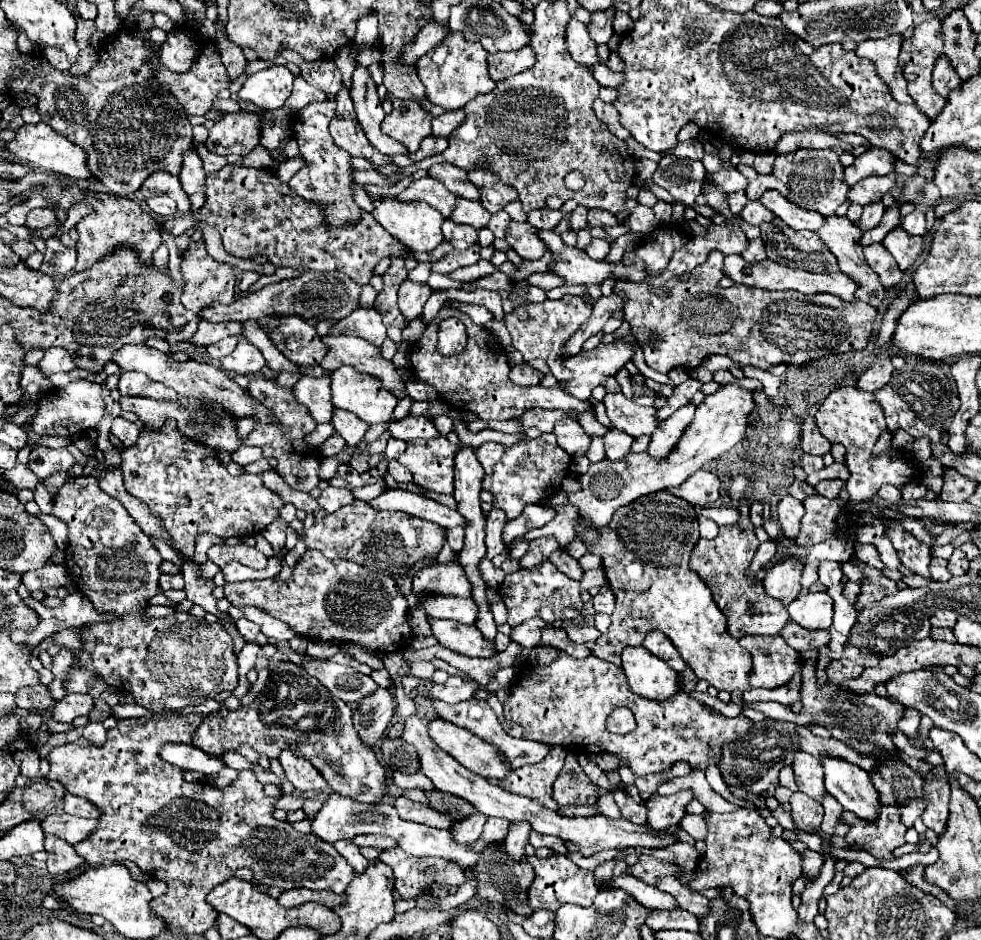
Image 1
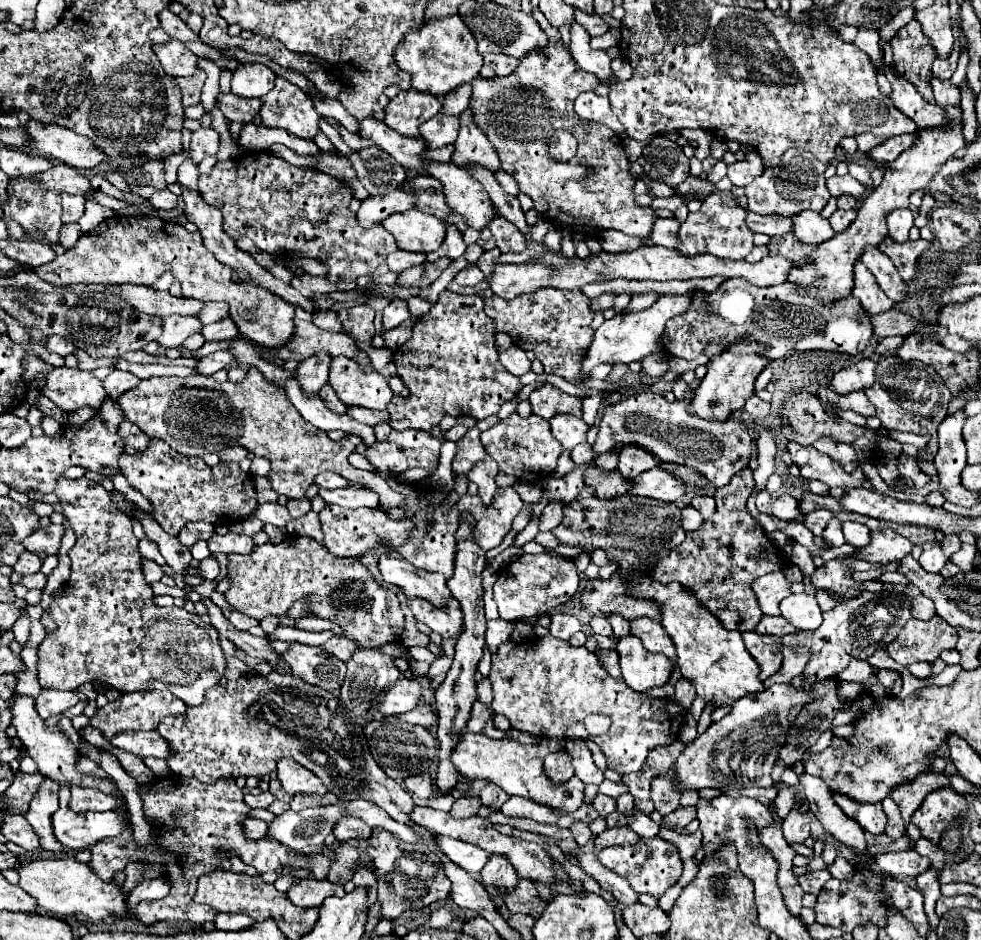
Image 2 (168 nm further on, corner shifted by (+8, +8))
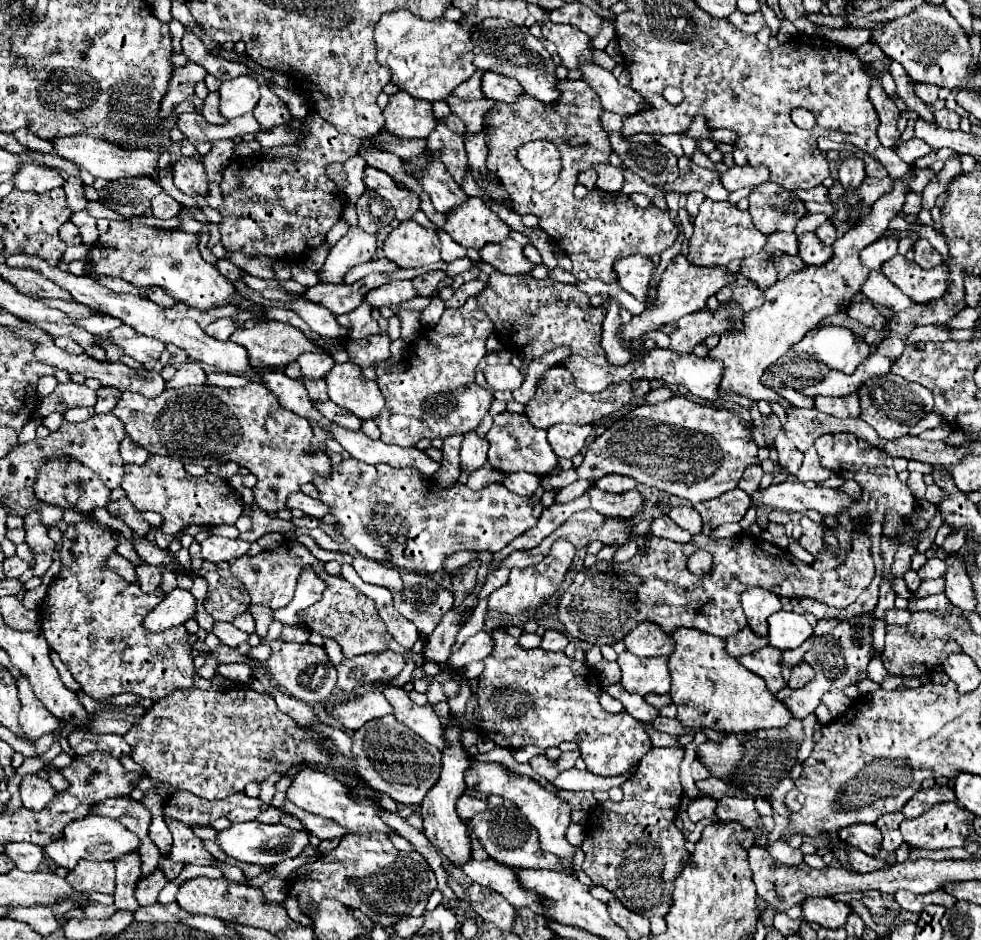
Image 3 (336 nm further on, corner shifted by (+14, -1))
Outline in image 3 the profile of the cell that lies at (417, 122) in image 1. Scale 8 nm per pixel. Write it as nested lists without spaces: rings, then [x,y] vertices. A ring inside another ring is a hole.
[[[396,92],[390,96],[388,106],[384,108],[384,118],[384,130],[402,140],[426,138],[428,132],[432,132],[432,128],[438,124],[432,114],[432,104],[412,100],[412,96],[406,92]]]

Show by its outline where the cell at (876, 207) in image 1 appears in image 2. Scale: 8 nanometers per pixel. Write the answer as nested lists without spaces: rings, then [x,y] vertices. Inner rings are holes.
[[[838,209],[830,217],[830,225],[832,225],[832,229],[836,233],[840,233],[840,231],[844,231],[854,221],[854,217],[856,217],[856,211],[842,211],[842,209]]]

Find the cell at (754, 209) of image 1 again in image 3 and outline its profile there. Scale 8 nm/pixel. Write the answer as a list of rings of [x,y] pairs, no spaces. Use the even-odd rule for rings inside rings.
[[[774,232],[766,240],[768,240],[768,246],[772,246],[776,250],[782,250],[784,254],[796,254],[796,244],[798,244],[796,234],[786,234],[786,232],[776,234]]]

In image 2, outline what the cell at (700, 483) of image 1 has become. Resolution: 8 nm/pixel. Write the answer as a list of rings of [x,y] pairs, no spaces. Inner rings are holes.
[[[650,469],[638,475],[638,479],[632,479],[632,487],[630,487],[630,495],[650,497],[658,501],[676,501],[684,493],[686,493],[686,485],[662,469]]]

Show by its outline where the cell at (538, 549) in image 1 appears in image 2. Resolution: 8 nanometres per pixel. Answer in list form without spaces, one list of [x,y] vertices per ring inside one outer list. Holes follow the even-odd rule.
[[[550,501],[550,503],[544,507],[544,511],[542,511],[540,531],[552,531],[554,527],[558,527],[560,521],[562,521],[562,509],[564,509],[564,503]]]

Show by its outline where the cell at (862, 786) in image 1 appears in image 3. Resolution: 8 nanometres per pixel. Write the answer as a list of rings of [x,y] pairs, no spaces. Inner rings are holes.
[[[854,824],[854,826],[840,828],[838,836],[846,844],[850,844],[850,846],[854,846],[854,848],[870,854],[870,856],[876,856],[880,852],[882,836],[874,824]]]

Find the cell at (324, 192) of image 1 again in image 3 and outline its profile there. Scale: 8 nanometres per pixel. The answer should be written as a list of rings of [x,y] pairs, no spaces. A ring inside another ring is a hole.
[[[262,86],[262,96],[254,108],[254,116],[262,130],[274,130],[276,126],[286,126],[294,118],[288,106],[282,104],[268,86]]]

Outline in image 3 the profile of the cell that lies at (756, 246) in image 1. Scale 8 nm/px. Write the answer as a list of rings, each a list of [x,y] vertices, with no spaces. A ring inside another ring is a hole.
[[[758,252],[746,260],[742,260],[742,274],[754,280],[762,290],[776,282],[776,270],[768,252]]]

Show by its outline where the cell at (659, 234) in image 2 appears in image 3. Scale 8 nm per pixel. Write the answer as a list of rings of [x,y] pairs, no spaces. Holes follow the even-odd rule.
[[[678,254],[670,260],[666,272],[662,274],[662,280],[658,284],[658,298],[654,304],[646,302],[646,310],[638,316],[634,316],[628,324],[622,324],[620,330],[618,330],[618,336],[620,336],[620,342],[624,346],[624,350],[632,350],[632,342],[634,340],[642,340],[644,334],[652,332],[652,330],[660,330],[662,326],[670,324],[670,322],[676,322],[678,318],[686,316],[686,314],[692,314],[692,312],[698,312],[702,308],[706,308],[706,300],[708,296],[716,294],[724,284],[732,282],[734,274],[740,272],[740,260],[734,260],[732,264],[728,264],[728,268],[696,268],[692,264],[688,264],[688,260]]]

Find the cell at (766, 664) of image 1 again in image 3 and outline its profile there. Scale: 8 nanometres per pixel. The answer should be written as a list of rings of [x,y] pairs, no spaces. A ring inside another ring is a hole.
[[[764,646],[756,652],[750,652],[750,654],[744,654],[738,658],[738,662],[748,668],[750,672],[758,674],[764,682],[766,682],[766,688],[768,692],[776,694],[778,690],[782,690],[786,686],[782,674],[780,674],[780,662],[782,658],[782,650],[774,648],[774,646]]]

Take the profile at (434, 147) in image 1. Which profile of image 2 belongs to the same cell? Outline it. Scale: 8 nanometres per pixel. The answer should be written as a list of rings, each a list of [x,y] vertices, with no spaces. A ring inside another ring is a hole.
[[[438,113],[420,127],[420,135],[428,141],[428,147],[436,149],[454,143],[454,139],[458,137],[458,127],[460,119],[456,115]]]

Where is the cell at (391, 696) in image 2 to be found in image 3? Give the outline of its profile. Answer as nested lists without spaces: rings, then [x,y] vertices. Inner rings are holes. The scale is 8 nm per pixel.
[[[374,690],[374,692],[364,692],[360,698],[356,698],[352,702],[334,706],[332,714],[342,722],[344,728],[358,730],[360,726],[364,726],[366,722],[370,722],[374,718],[394,714],[394,708],[380,690]]]

